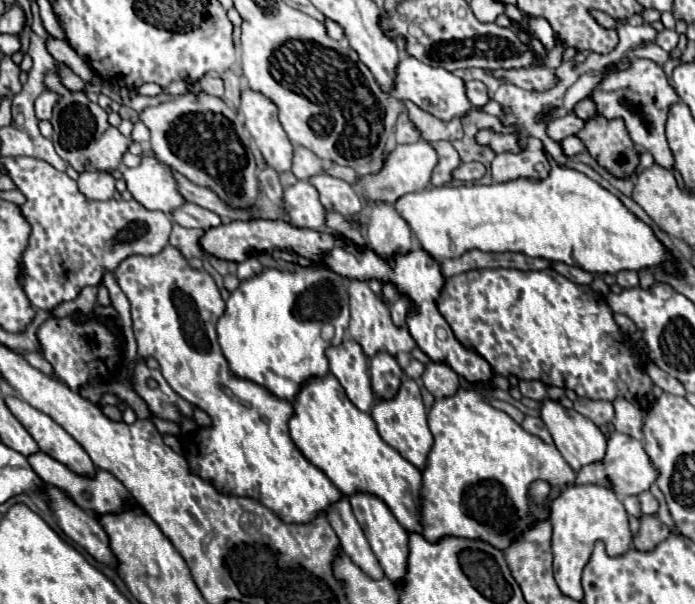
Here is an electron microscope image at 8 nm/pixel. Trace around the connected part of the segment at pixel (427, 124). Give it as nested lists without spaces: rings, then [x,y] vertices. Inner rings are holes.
[[[407,102],[405,108],[407,108],[407,114],[411,116],[411,124],[415,124],[415,128],[419,130],[419,134],[425,142],[439,142],[439,140],[453,142],[453,140],[459,140],[463,136],[459,120],[441,122],[411,102]]]

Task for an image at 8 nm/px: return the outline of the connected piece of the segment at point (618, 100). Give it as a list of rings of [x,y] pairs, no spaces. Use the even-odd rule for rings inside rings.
[[[635,58],[631,60],[631,66],[627,70],[609,72],[605,80],[597,86],[597,90],[593,90],[591,98],[595,100],[599,114],[607,118],[623,118],[631,134],[631,140],[637,146],[647,148],[659,166],[667,170],[675,168],[675,160],[665,136],[665,122],[667,122],[669,108],[679,102],[679,96],[675,94],[661,66],[657,66],[651,60]]]

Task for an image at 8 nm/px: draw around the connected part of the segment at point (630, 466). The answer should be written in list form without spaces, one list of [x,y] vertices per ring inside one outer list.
[[[613,432],[611,438],[607,440],[605,460],[601,464],[591,464],[591,466],[581,468],[581,472],[577,474],[577,484],[607,486],[611,482],[617,496],[637,496],[645,490],[649,490],[651,484],[657,482],[657,478],[659,478],[659,470],[655,468],[655,464],[651,464],[651,458],[647,456],[643,444],[639,440],[631,440],[631,436],[627,436],[627,434]]]

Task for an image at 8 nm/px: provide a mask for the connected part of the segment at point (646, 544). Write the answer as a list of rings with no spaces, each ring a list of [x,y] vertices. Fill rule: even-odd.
[[[641,516],[641,528],[633,540],[635,548],[641,552],[651,552],[669,536],[669,528],[655,516]]]

